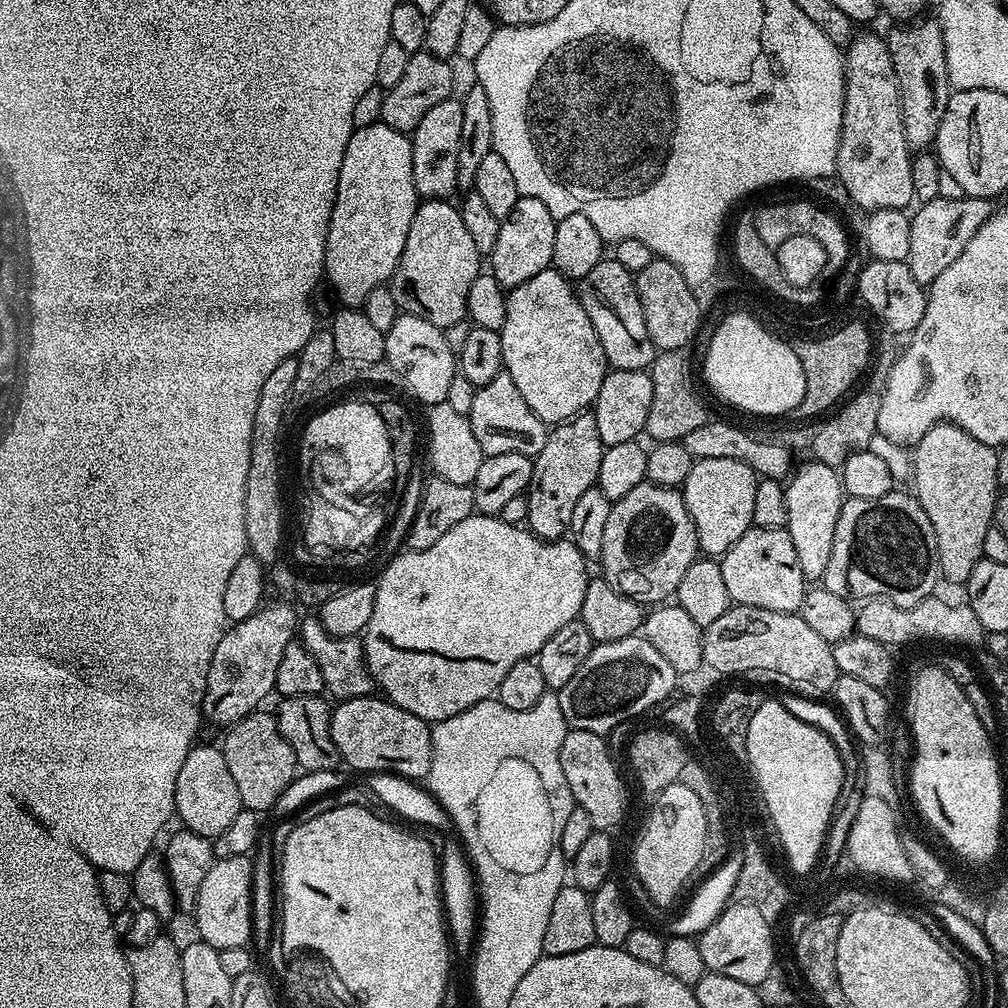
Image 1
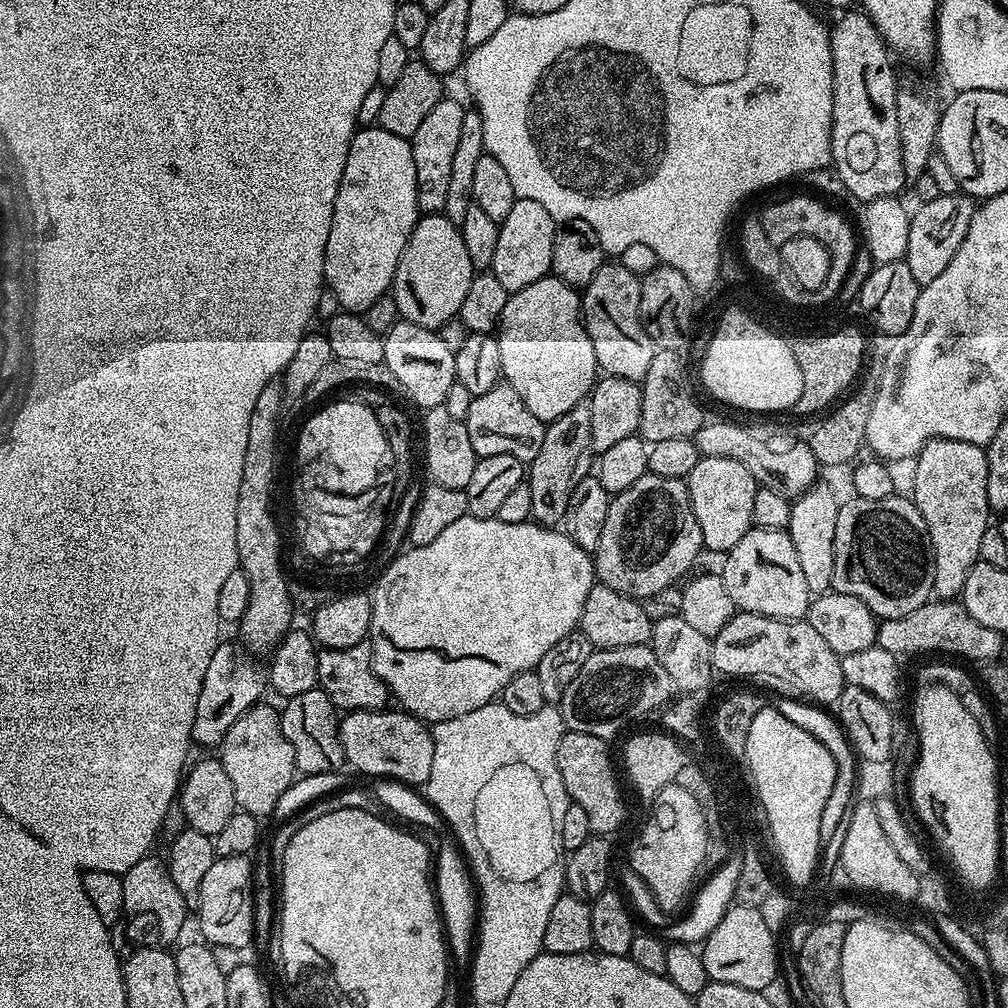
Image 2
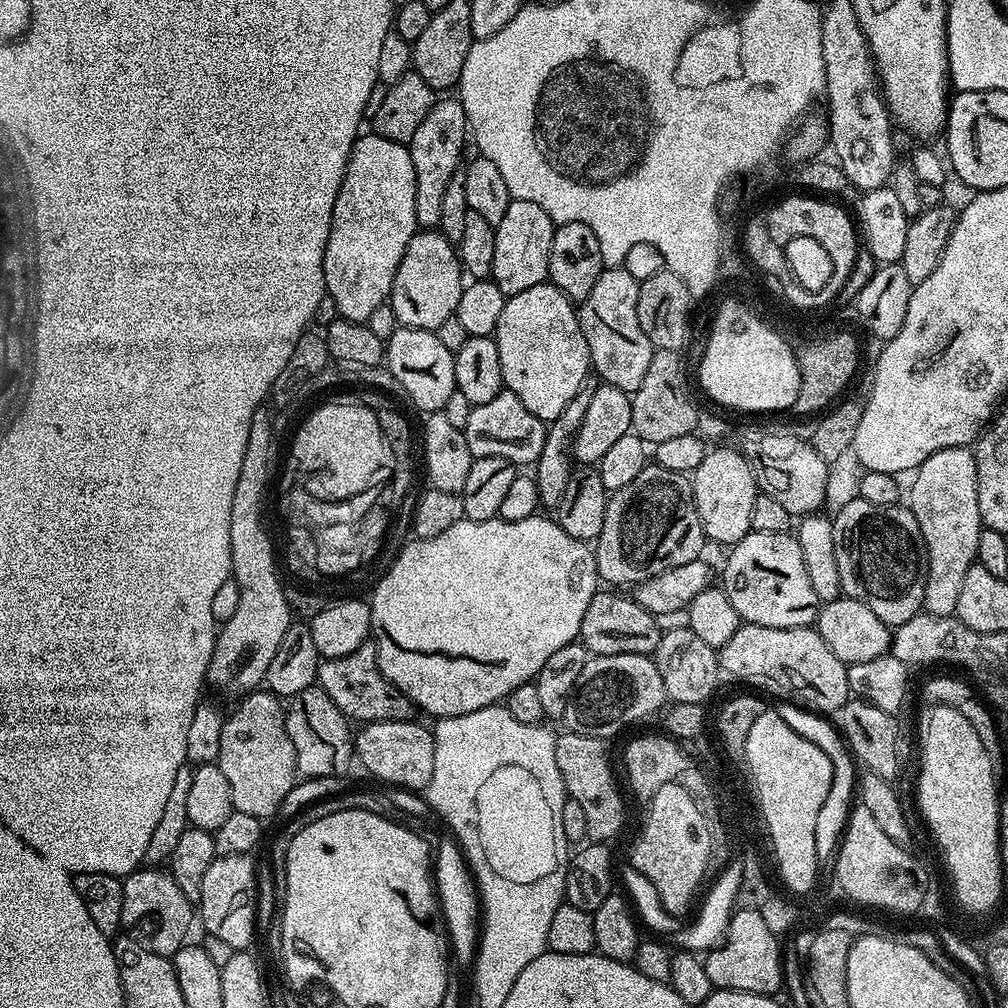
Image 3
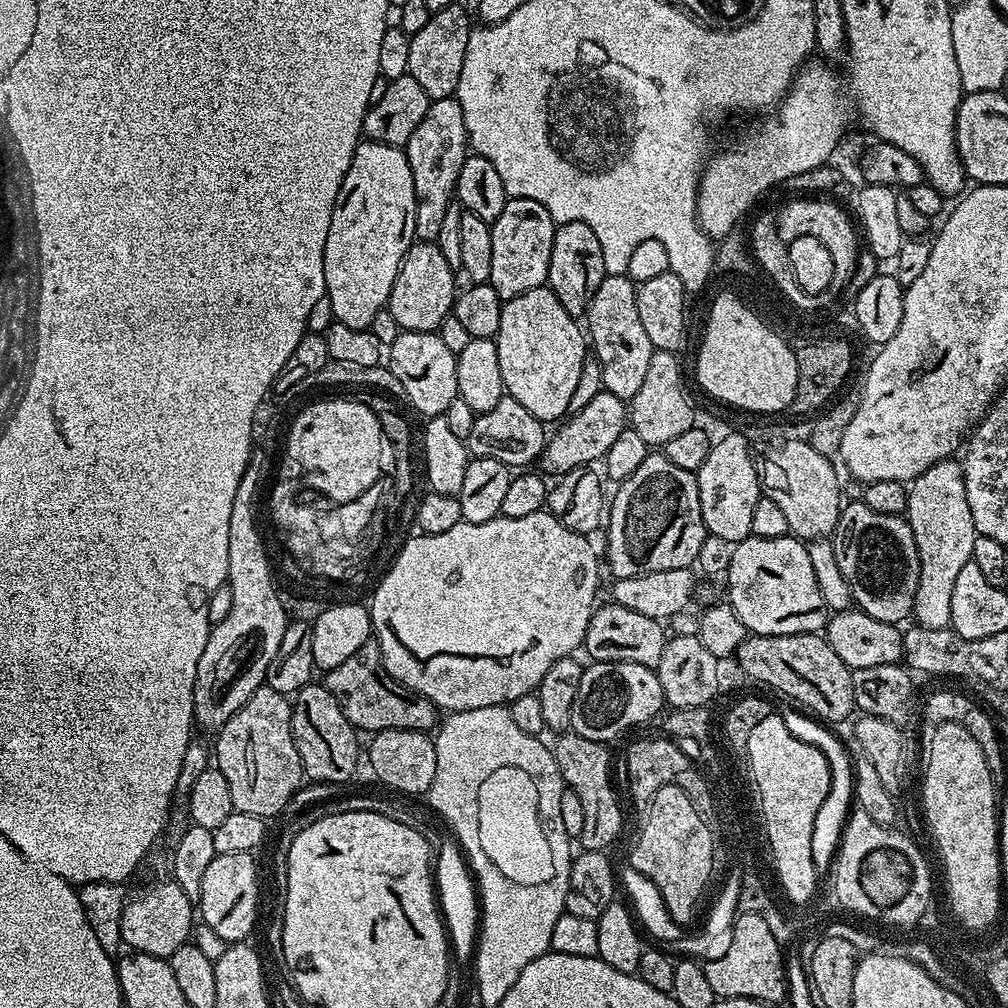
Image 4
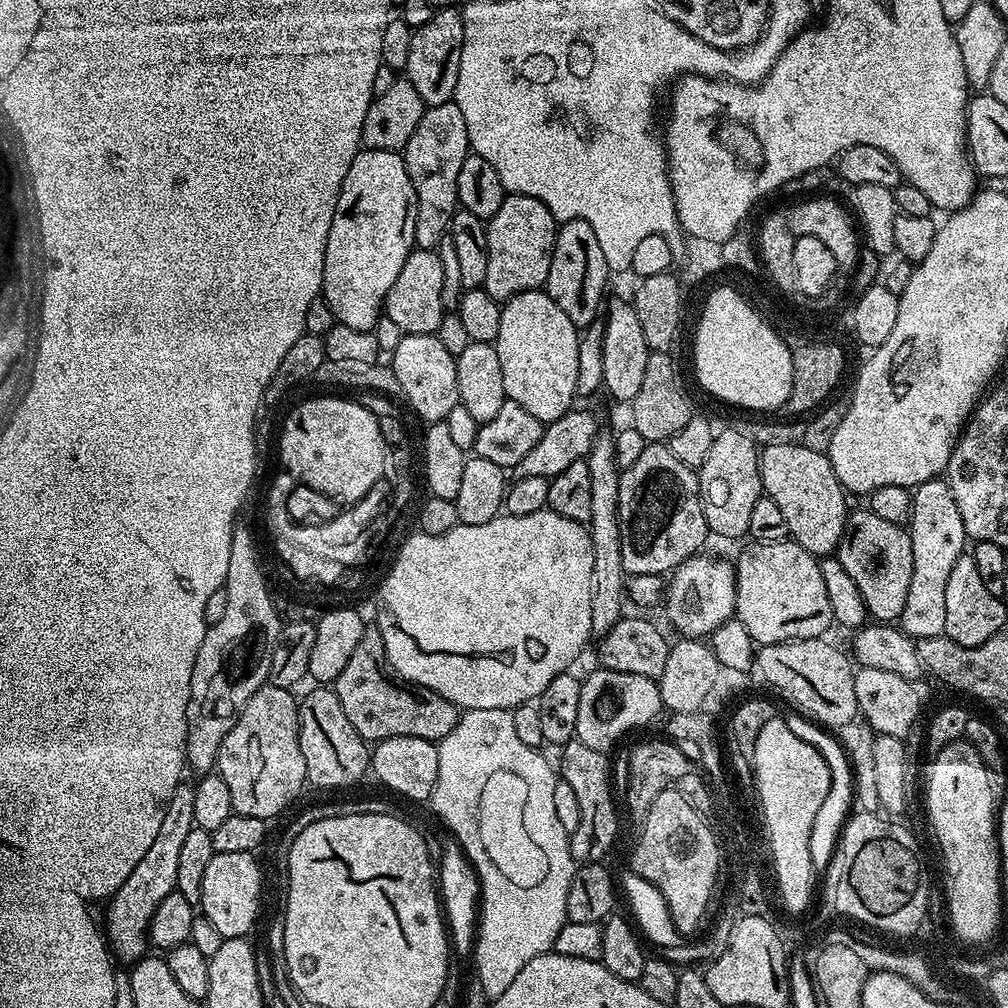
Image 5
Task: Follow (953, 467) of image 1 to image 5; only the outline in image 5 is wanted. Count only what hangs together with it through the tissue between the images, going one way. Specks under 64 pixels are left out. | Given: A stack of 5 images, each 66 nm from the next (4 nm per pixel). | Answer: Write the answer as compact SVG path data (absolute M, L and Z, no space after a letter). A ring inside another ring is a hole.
M937 478L916 485L907 527L914 546L914 575L910 578L910 591L906 594L906 606L902 609L898 627L916 640L942 636L946 626L946 582L954 562L965 555L969 543L962 526L962 514L958 514L958 502L954 502L947 479Z

